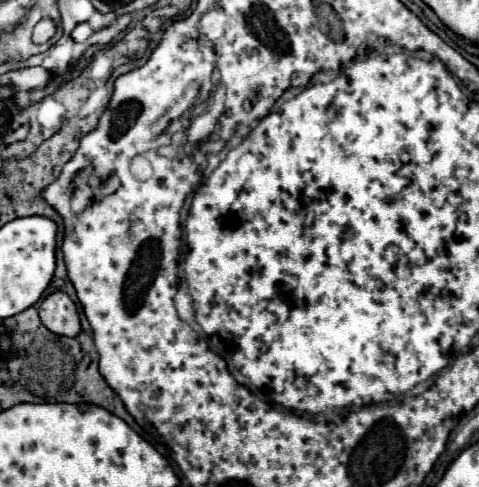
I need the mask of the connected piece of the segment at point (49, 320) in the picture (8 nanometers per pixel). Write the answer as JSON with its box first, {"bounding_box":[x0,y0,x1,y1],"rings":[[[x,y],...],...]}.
{"bounding_box":[40,292,80,336],"rings":[[[52,292],[40,304],[40,320],[46,328],[60,336],[76,336],[80,332],[80,318],[76,304],[64,292]]]}

